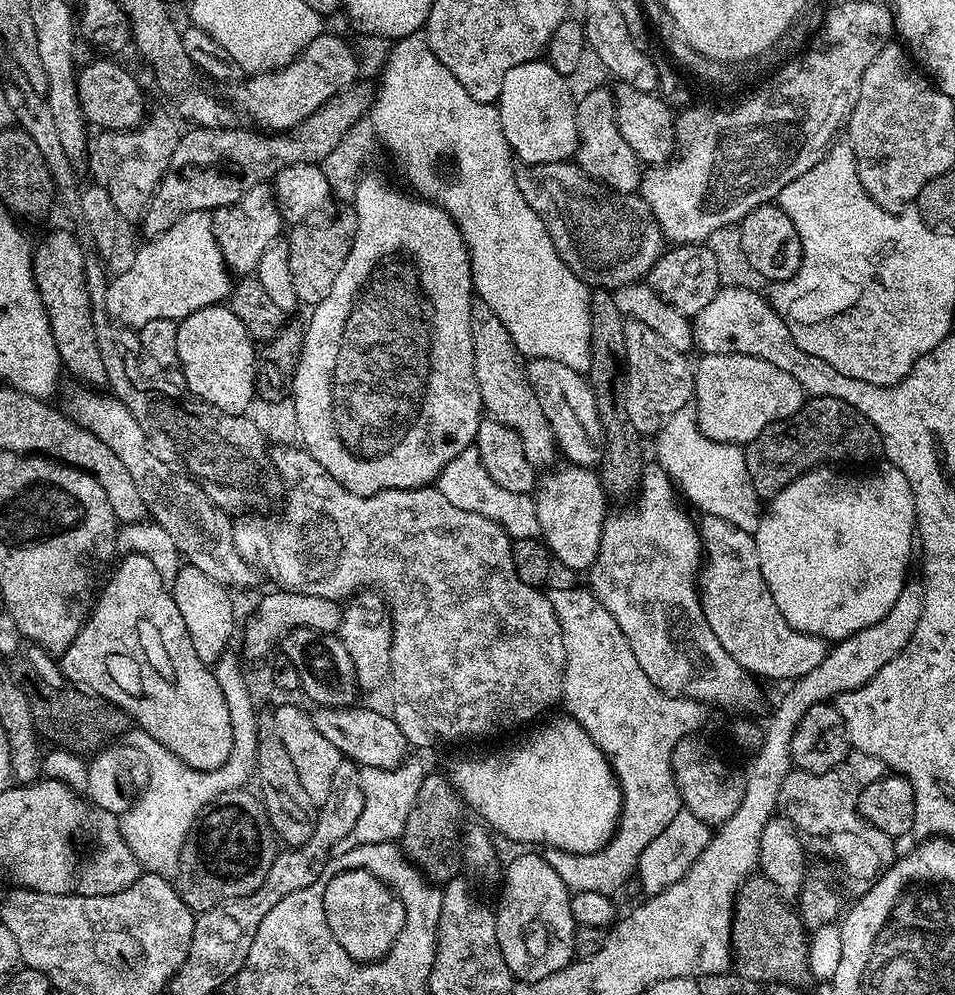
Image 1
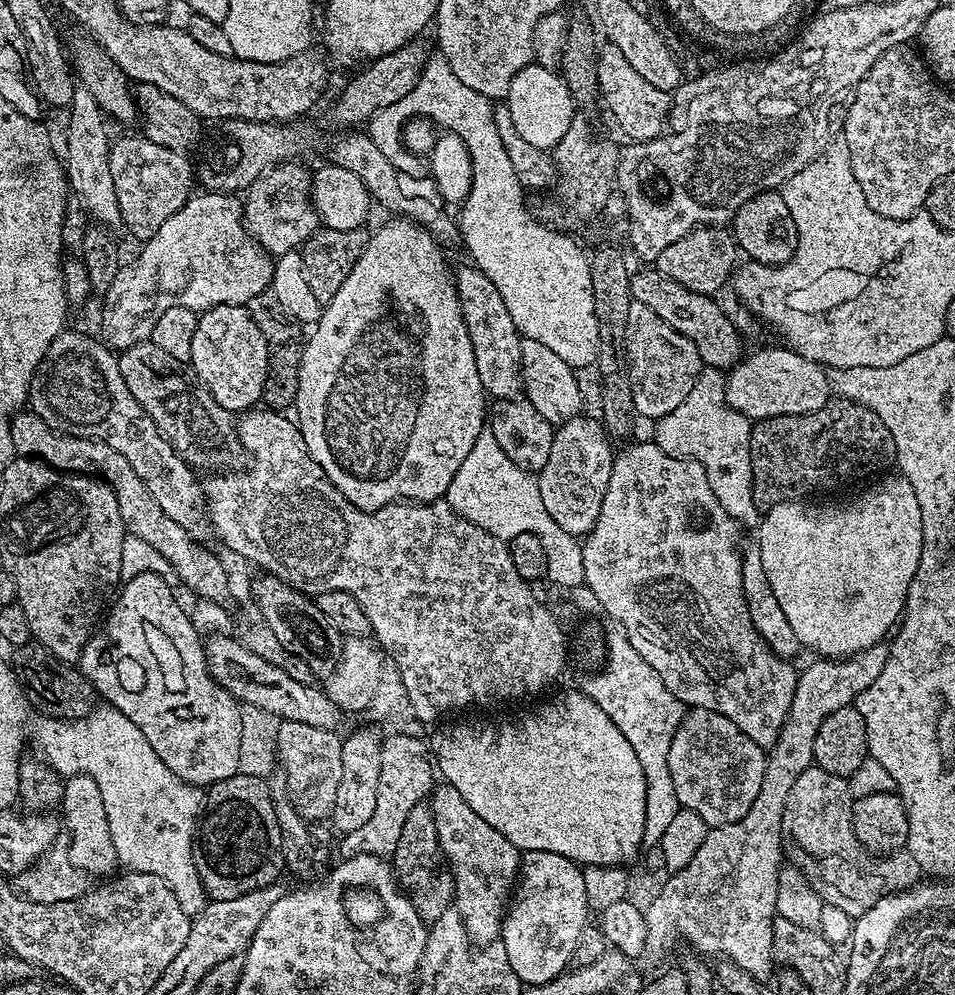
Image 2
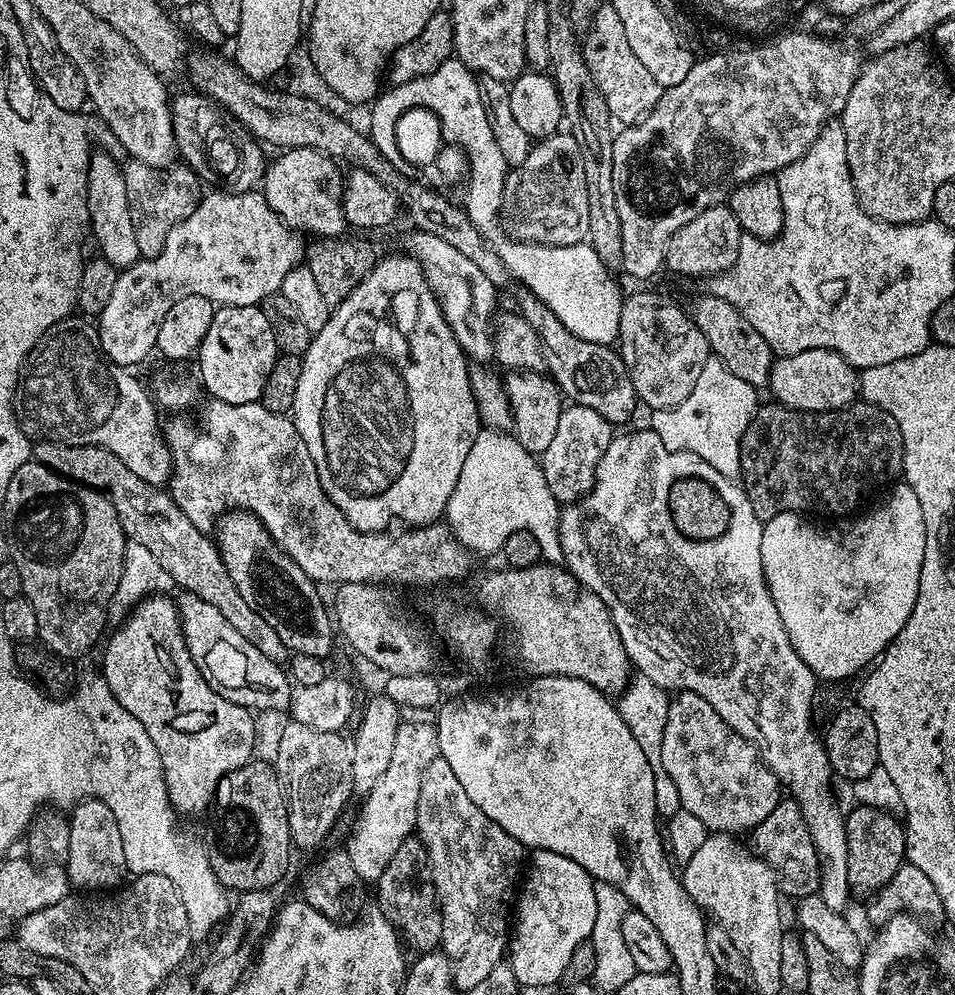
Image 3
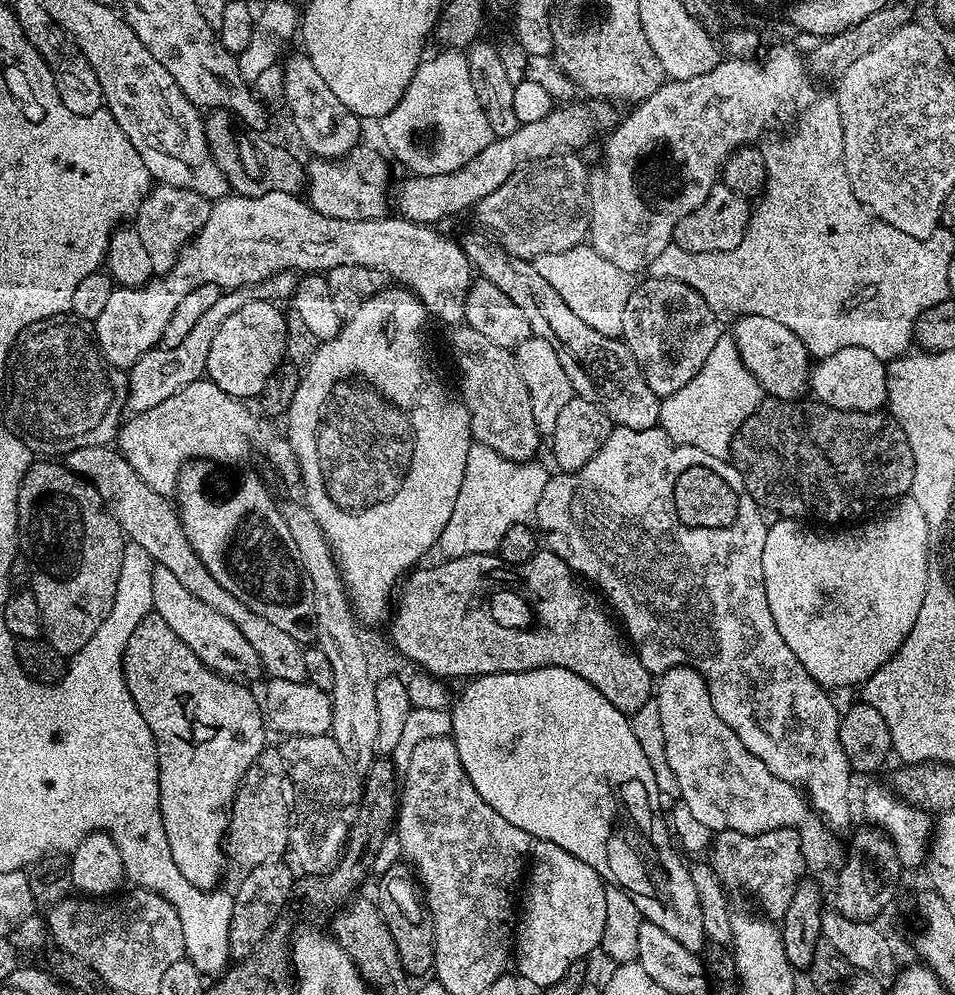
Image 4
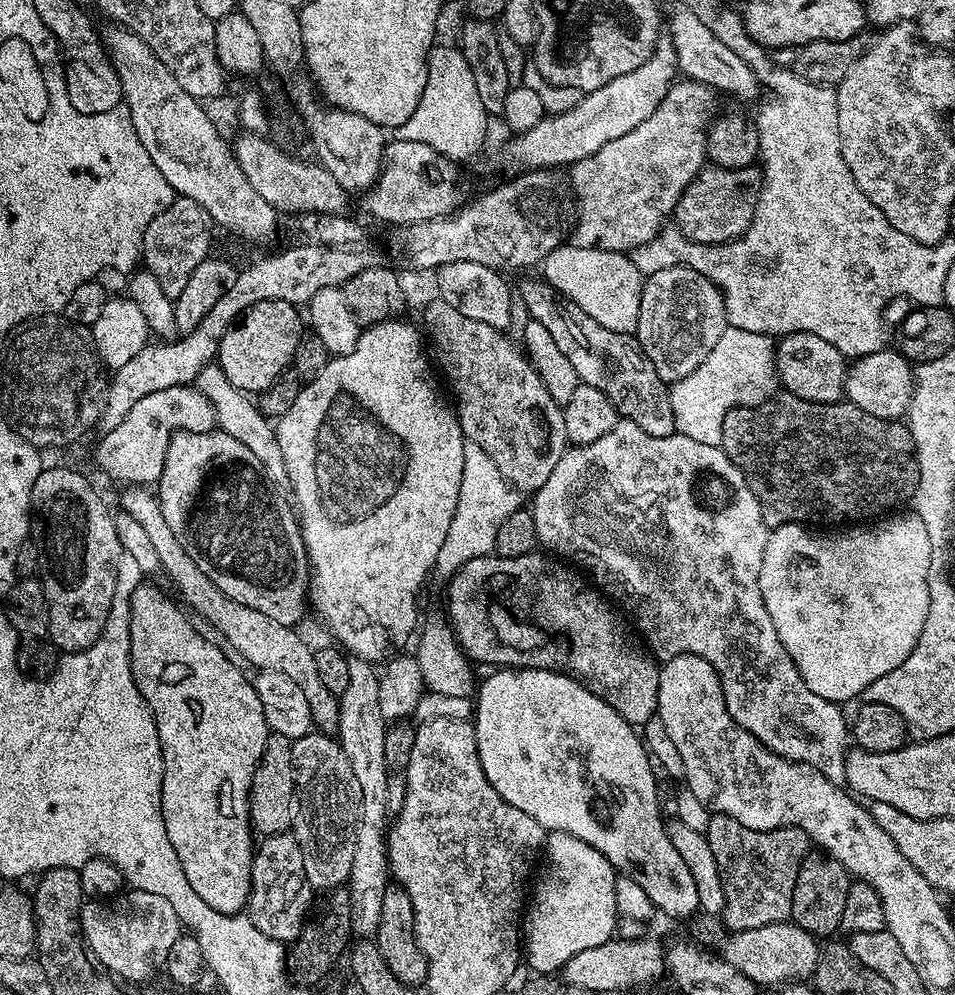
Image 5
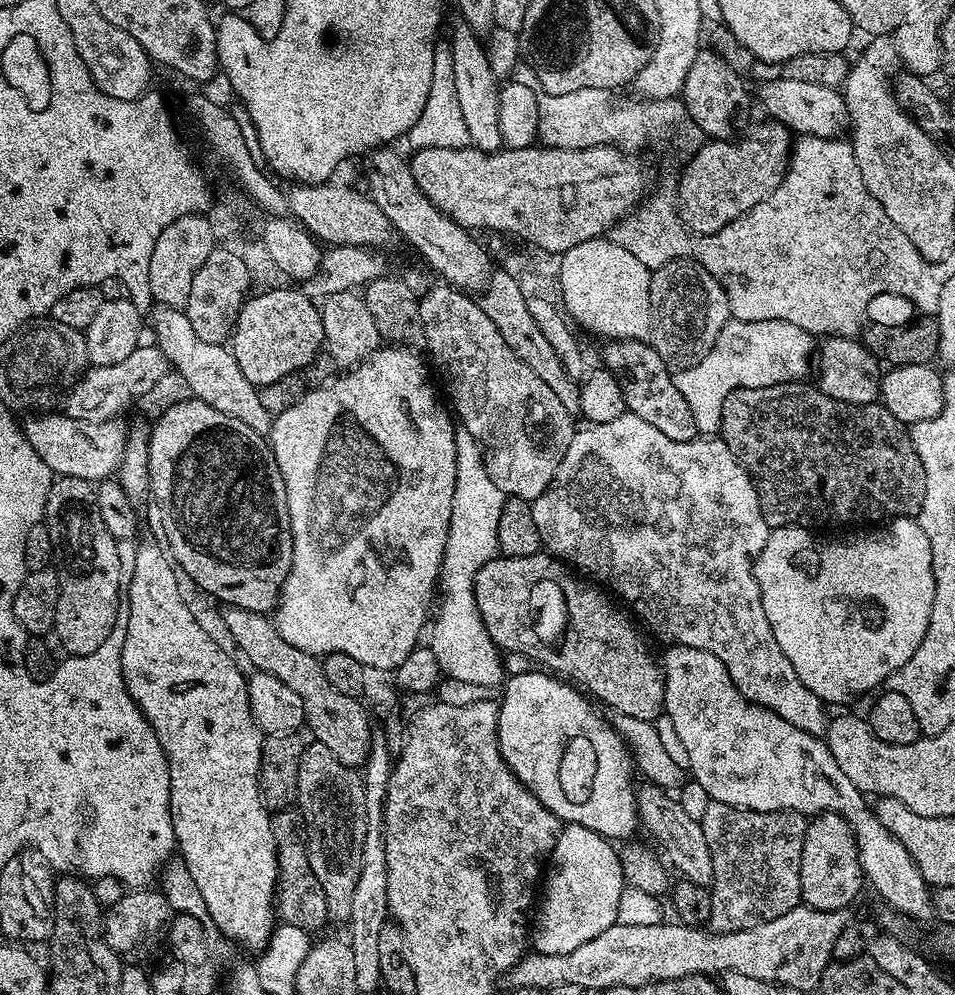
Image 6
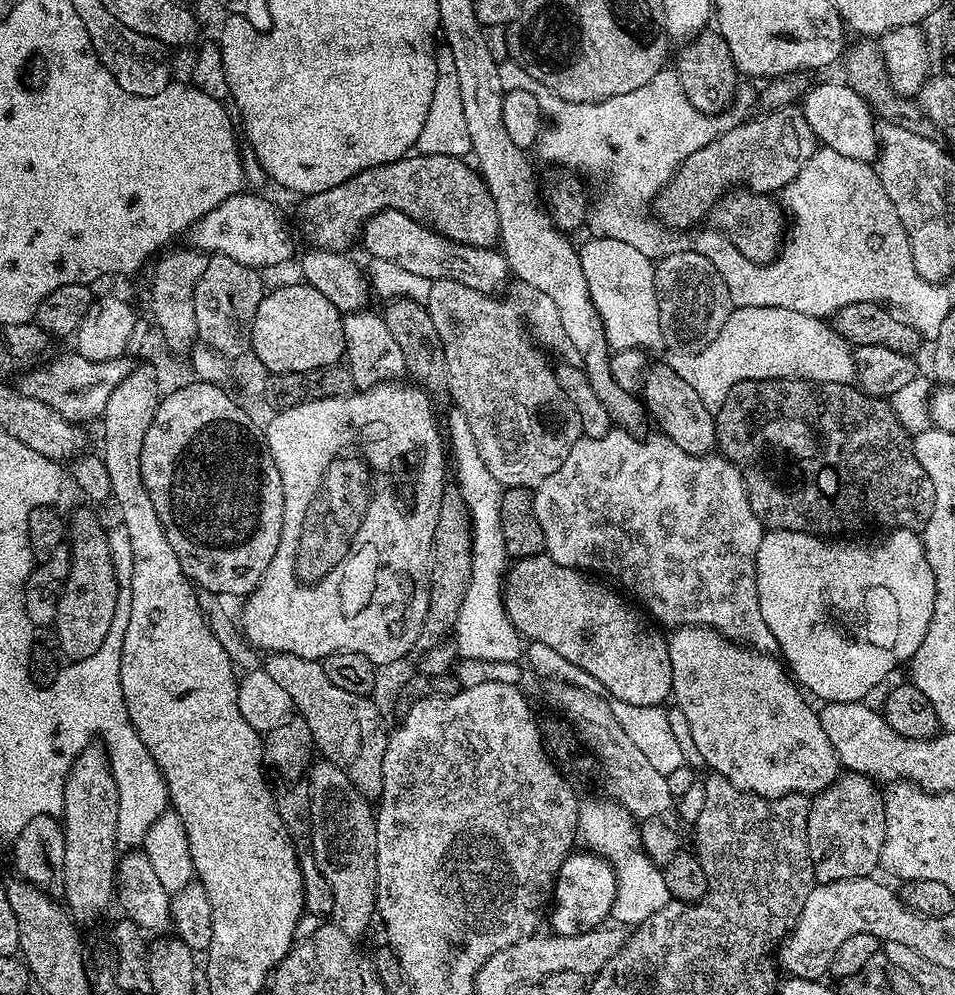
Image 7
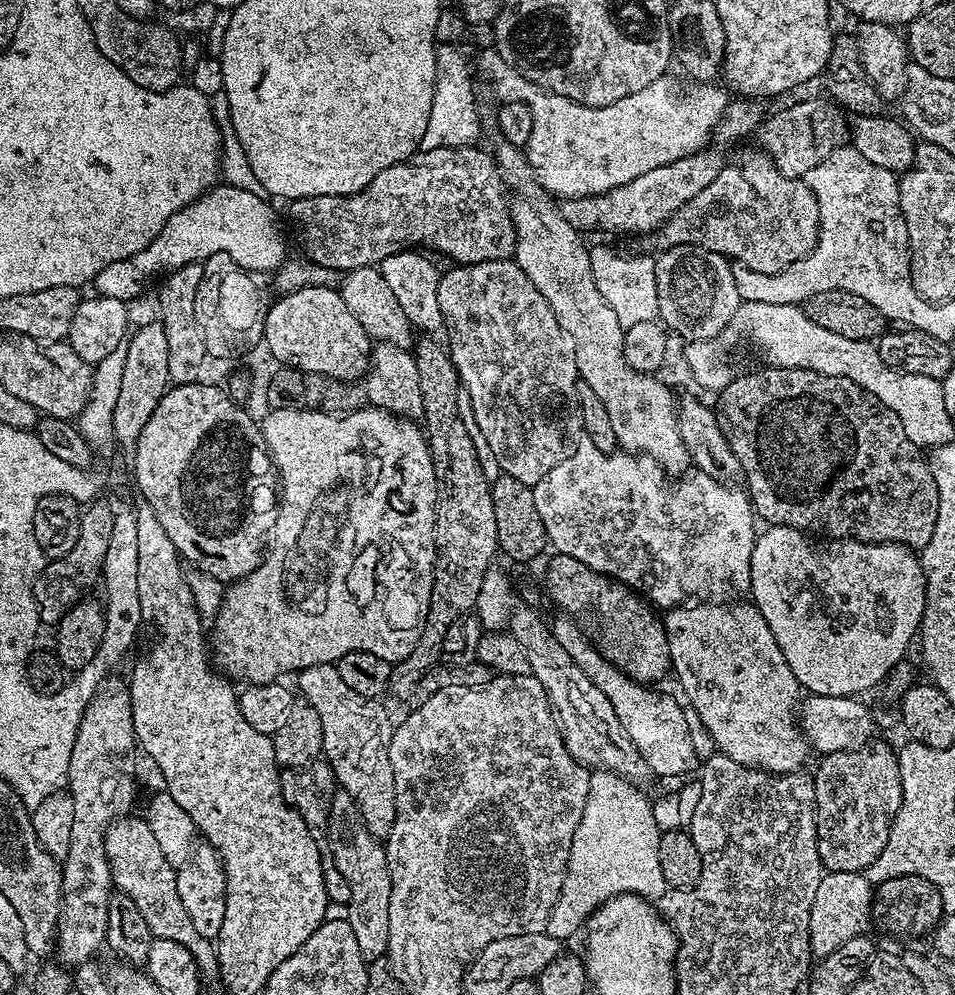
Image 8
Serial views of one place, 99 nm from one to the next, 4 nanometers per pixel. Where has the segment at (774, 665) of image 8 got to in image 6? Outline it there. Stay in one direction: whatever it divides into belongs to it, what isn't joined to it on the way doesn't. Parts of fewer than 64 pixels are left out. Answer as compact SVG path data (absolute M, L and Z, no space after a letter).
M673 644L665 652L668 653L662 656L662 667L664 670L664 712L670 718L670 722L674 722L674 731L678 733L678 738L681 740L682 746L686 746L686 758L688 759L687 771L690 773L691 779L696 780L698 786L702 786L702 790L706 790L709 801L717 800L726 806L745 808L747 812L802 812L808 818L821 812L839 812L841 818L852 827L852 832L856 835L860 864L864 867L864 874L870 888L873 888L888 903L885 905L889 909L895 910L901 917L907 918L907 916L913 916L914 919L920 920L927 912L929 915L930 909L934 904L934 896L930 891L928 881L925 880L924 875L918 870L918 866L914 862L912 855L906 850L906 846L902 846L902 842L898 842L898 838L894 838L890 834L890 830L886 830L886 826L882 826L882 822L876 817L875 811L870 807L870 804L867 804L869 801L866 799L865 793L860 792L858 786L854 786L854 782L850 782L850 778L846 778L846 774L842 774L842 766L838 766L838 762L834 762L834 754L830 754L827 743L821 737L810 734L806 730L798 730L798 726L786 722L786 718L774 714L769 708L751 704L740 693L738 686L734 686L734 682L728 677L726 666L722 666L722 662L718 662L718 658L714 658L714 654L710 654L706 650L694 650L690 646L682 646L681 644Z

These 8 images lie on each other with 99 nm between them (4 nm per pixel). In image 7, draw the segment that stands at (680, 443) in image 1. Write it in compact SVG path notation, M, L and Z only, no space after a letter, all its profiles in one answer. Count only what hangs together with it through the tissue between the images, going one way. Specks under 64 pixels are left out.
M778 306L733 307L732 313L726 318L726 322L722 322L722 330L718 330L718 334L714 334L714 342L710 342L704 348L697 348L695 350L684 350L681 352L672 350L672 353L666 356L666 362L672 367L674 374L678 374L678 378L685 380L685 382L695 390L698 394L698 398L702 398L703 404L706 405L713 414L720 409L720 404L726 398L728 391L743 380L813 380L815 384L852 384L856 378L856 357L854 355L853 345L845 342L845 340L834 331L831 323L829 323L827 319L819 316L811 316L810 314L798 314L798 310L782 310Z

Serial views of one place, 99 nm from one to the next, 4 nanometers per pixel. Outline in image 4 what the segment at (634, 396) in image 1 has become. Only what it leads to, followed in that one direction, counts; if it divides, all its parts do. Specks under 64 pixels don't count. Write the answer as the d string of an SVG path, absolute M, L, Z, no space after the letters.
M644 278L641 284L639 281L633 287L626 302L626 314L622 316L622 339L634 354L650 390L654 390L656 396L663 398L682 390L682 386L686 386L686 382L690 382L690 378L702 370L702 362L706 362L710 350L714 350L714 342L718 342L722 334L722 328L716 320L719 320L718 314L708 305L706 298L702 298L698 290L686 286L686 282Z

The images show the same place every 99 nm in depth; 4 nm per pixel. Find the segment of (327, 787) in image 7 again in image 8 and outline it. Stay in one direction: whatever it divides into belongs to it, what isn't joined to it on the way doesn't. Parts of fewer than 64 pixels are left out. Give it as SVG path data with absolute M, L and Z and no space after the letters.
M337 790L332 795L332 809L328 815L328 848L332 851L331 863L339 868L350 886L350 902L346 905L346 919L350 922L350 930L354 930L354 938L358 942L358 950L362 950L365 958L385 955L390 942L390 870L388 859L384 853L384 844L376 839L370 830L366 830L366 822L362 822L362 814L352 801L352 795Z

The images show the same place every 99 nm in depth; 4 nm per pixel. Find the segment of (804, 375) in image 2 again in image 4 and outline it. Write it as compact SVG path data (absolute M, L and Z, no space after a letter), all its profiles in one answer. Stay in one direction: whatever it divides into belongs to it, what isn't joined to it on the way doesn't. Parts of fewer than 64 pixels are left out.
M846 346L834 354L817 359L812 365L810 392L819 403L847 412L878 412L888 398L888 369L870 350Z

